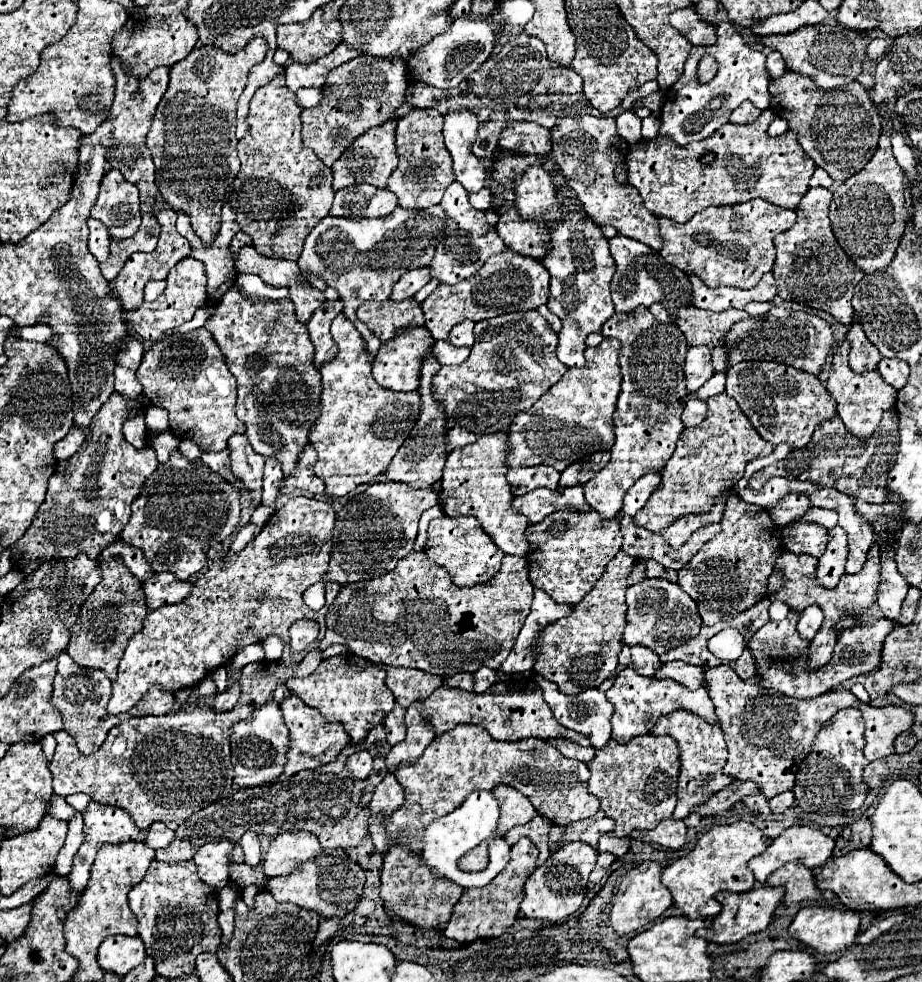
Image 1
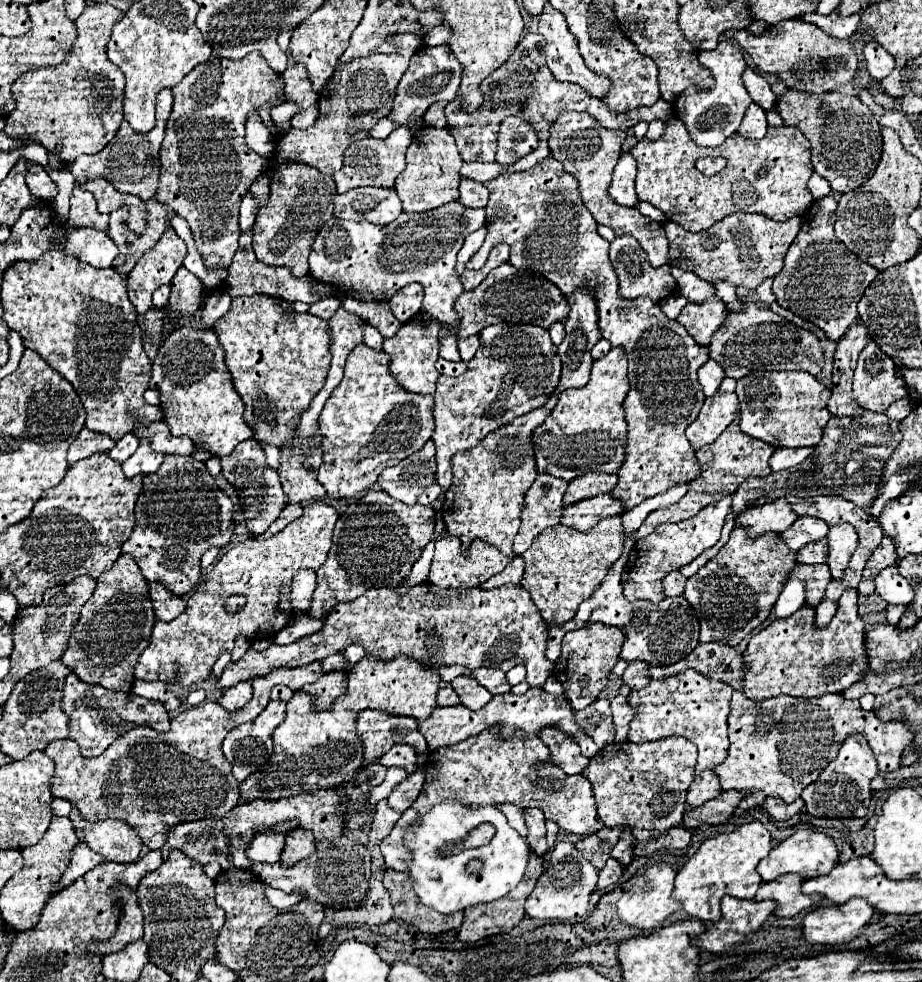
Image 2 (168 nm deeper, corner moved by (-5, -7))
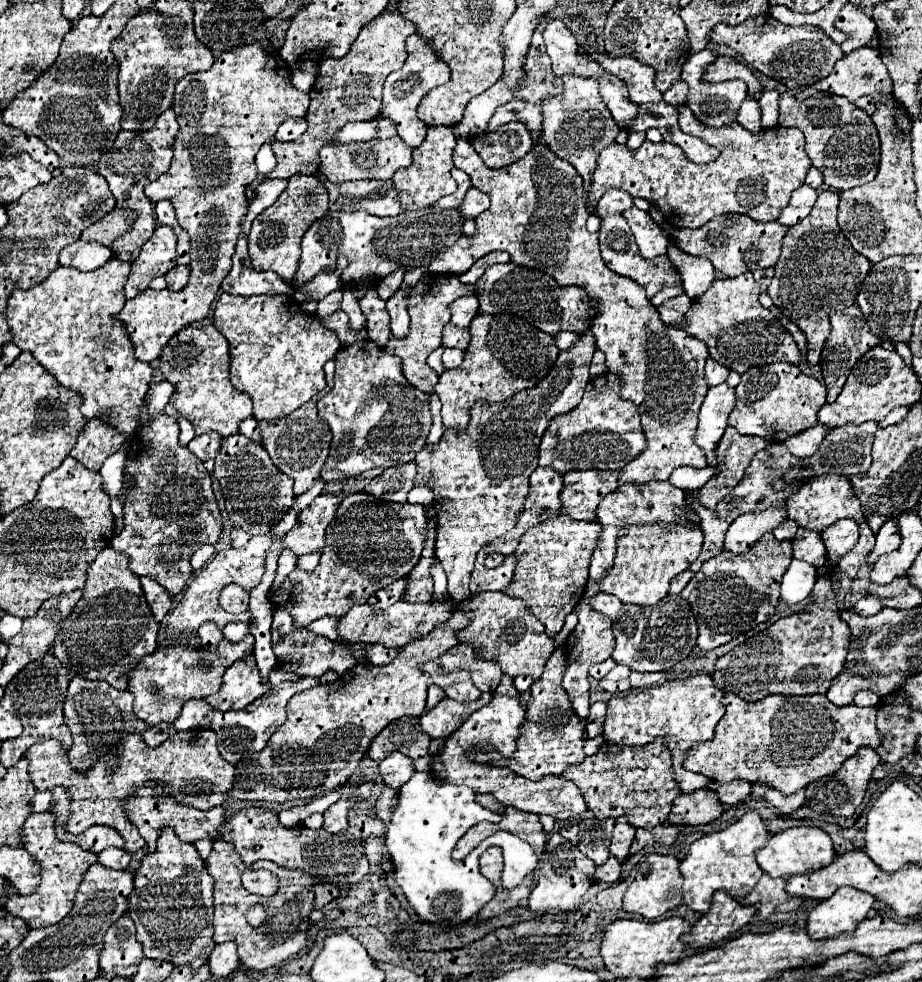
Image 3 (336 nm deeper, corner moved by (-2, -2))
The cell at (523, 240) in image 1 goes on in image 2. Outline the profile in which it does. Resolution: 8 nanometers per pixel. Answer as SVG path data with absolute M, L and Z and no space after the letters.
M552 156L540 160L534 168L524 172L504 172L498 174L494 180L486 182L490 190L490 200L486 206L486 240L482 248L466 262L468 270L480 270L496 244L510 246L510 264L516 268L526 268L532 272L542 274L546 280L556 284L562 294L572 294L576 288L586 288L598 308L598 328L602 338L606 338L612 348L620 346L626 350L628 356L628 378L630 378L630 392L624 400L626 422L628 422L628 446L626 446L626 462L618 472L618 486L610 492L616 496L626 508L634 508L646 498L652 498L668 488L676 486L678 482L690 482L700 476L700 464L696 454L686 438L686 428L696 420L706 396L698 382L698 368L710 360L708 348L694 342L694 338L686 332L678 320L668 320L660 306L648 298L634 298L626 300L618 294L618 278L608 260L608 240L598 236L596 220L584 206L578 180L568 174L558 160Z

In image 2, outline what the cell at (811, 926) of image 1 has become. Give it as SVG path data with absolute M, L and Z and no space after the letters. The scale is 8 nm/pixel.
M864 898L840 906L826 906L804 918L804 938L810 944L844 944L854 940L870 922L874 908Z

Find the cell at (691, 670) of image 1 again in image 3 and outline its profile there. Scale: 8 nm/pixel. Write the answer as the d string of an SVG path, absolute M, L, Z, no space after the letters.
M701 673L689 679L667 681L659 687L649 687L643 691L633 691L629 695L613 697L607 703L607 721L603 737L617 745L645 745L659 735L669 739L673 749L673 765L675 765L675 779L683 793L691 793L695 789L707 787L709 779L699 773L691 773L683 767L685 755L693 743L705 743L713 739L715 727L725 715L725 705L721 703L723 691L715 687L711 675Z

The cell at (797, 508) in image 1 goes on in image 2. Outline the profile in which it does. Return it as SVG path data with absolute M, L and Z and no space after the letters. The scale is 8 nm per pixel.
M776 498L764 506L754 506L742 512L736 518L736 526L742 526L748 532L748 538L758 538L764 532L782 534L786 528L794 524L792 508L788 508L786 498Z

